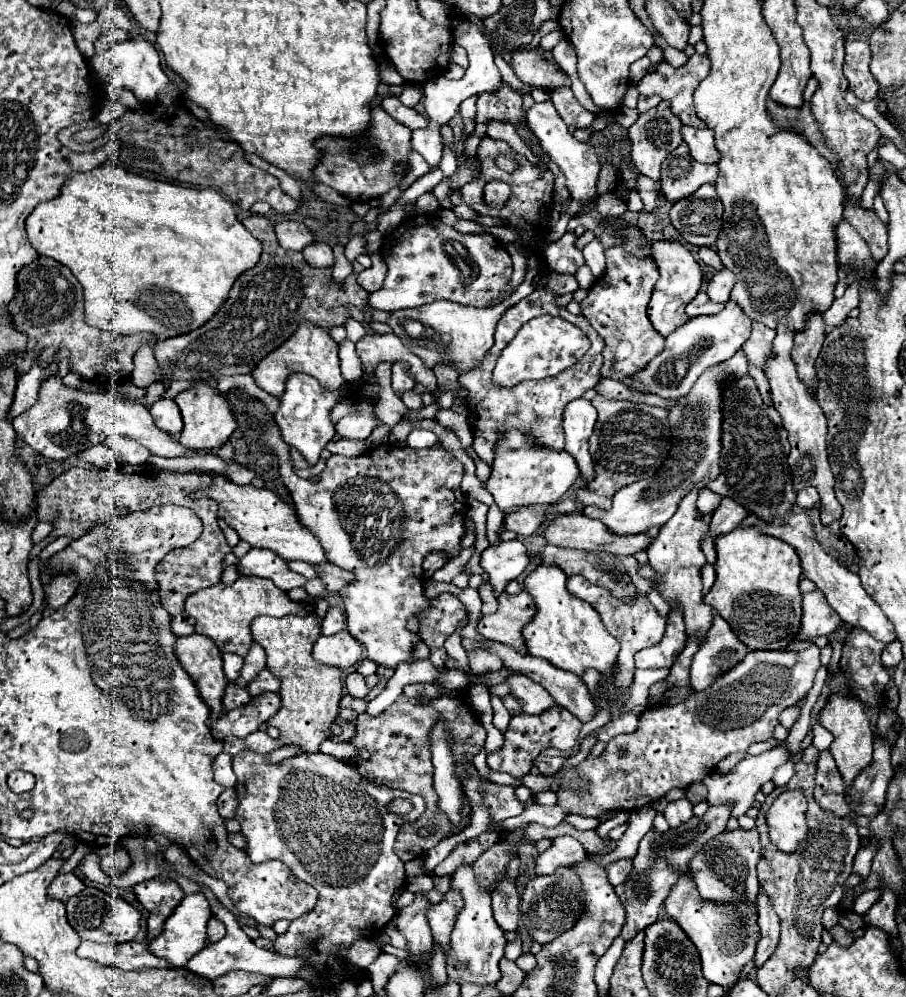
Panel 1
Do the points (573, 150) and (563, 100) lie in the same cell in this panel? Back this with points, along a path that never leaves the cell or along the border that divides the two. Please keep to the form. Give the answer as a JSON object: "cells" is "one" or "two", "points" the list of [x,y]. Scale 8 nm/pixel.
{"cells":"two","points":[[551,100],[556,111],[562,116],[567,126]]}

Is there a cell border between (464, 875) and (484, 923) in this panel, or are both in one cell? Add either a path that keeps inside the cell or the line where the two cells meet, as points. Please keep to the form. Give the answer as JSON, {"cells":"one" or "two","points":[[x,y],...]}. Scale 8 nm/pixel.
{"cells":"one","points":[[482,915]]}

